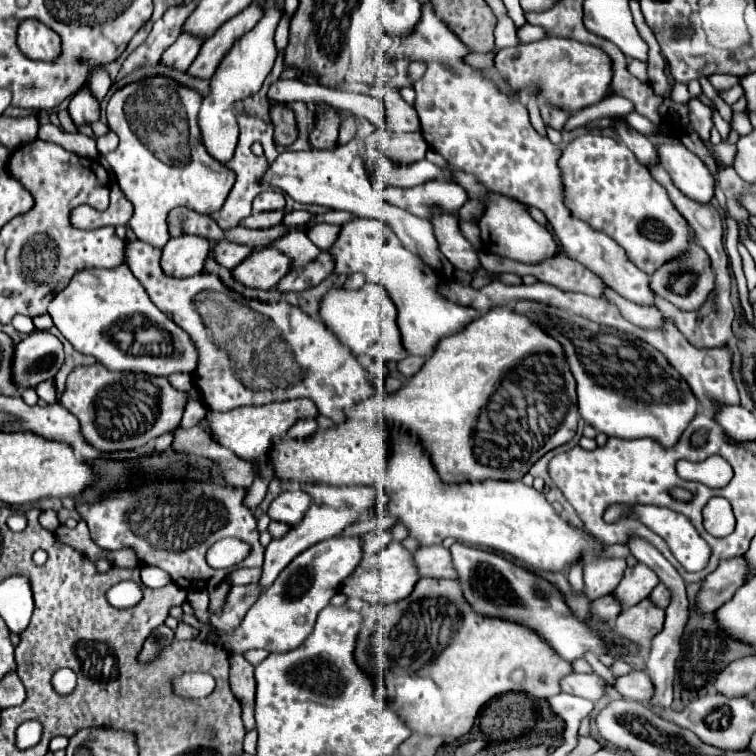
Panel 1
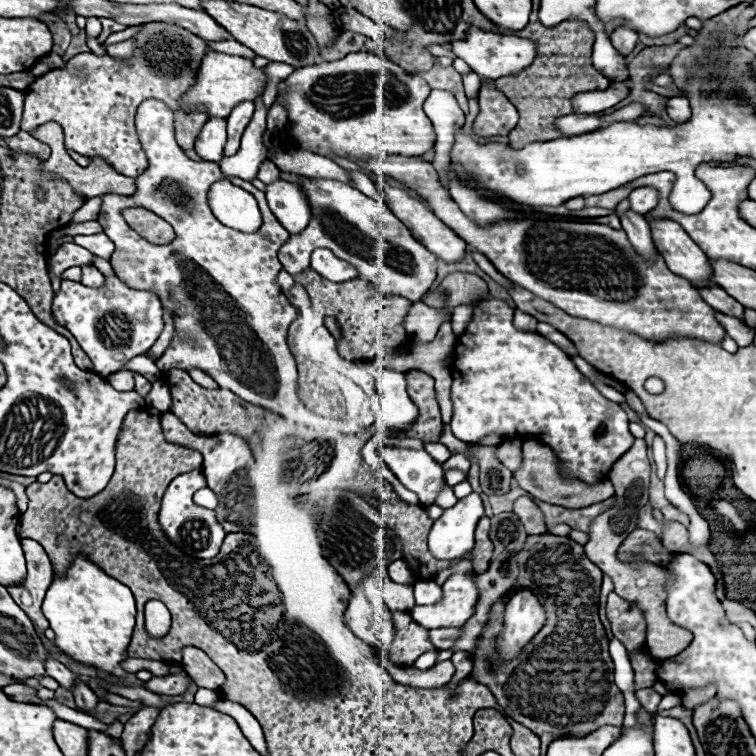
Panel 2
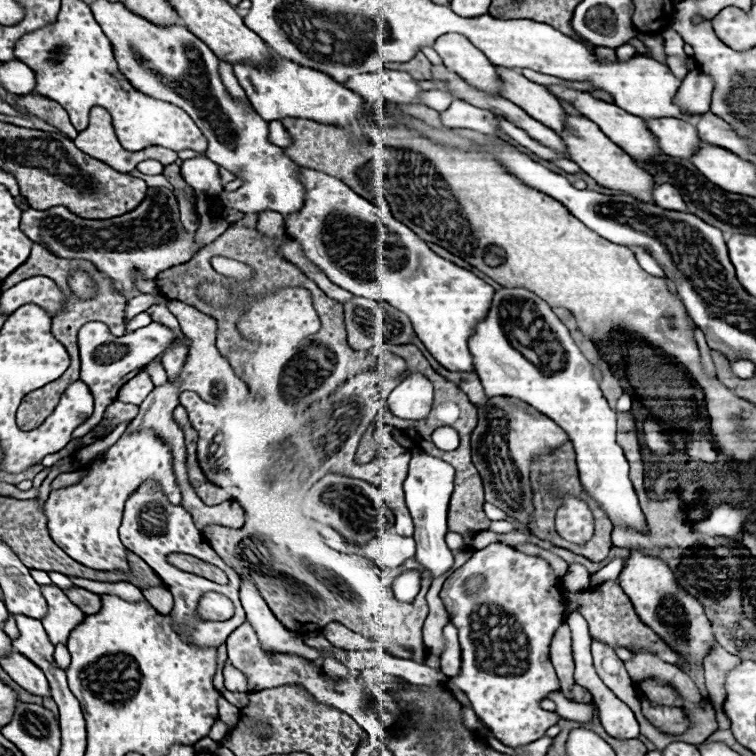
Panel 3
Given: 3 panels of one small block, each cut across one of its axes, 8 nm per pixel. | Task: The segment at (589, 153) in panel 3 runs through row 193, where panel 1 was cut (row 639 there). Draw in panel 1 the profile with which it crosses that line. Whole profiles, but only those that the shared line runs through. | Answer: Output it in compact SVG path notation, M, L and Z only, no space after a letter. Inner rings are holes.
M648 598L638 602L638 606L630 606L620 612L620 616L612 622L612 630L616 636L642 644L650 642L664 624L664 610L654 606Z

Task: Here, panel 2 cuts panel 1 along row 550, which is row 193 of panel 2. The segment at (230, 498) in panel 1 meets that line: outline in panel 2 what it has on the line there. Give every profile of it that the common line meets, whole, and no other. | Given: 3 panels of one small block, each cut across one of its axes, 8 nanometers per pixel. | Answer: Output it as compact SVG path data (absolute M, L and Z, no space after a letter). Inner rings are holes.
M146 100L140 104L138 114L136 114L136 132L138 138L148 154L148 170L140 176L136 176L136 194L134 196L116 196L116 194L106 194L102 198L102 208L98 222L104 228L104 234L110 236L116 244L116 252L112 254L112 268L118 272L118 276L132 288L140 290L152 290L160 296L164 302L166 310L174 314L174 324L178 332L186 332L188 336L194 338L194 344L188 344L184 340L174 340L172 346L166 350L162 358L156 360L156 366L160 374L168 374L170 370L184 370L190 372L190 368L198 368L212 376L220 388L232 390L236 396L242 400L268 408L276 414L282 414L286 418L298 420L306 426L318 428L318 426L328 426L330 420L314 414L300 398L296 390L296 360L288 350L286 344L286 330L290 322L296 318L296 308L290 303L287 296L276 284L254 284L254 280L276 280L278 272L282 270L276 254L282 244L290 238L290 234L280 226L276 216L270 212L268 202L264 198L264 192L254 188L250 182L236 178L236 176L224 176L218 168L216 162L196 162L188 158L182 148L174 140L174 114L166 104L160 100ZM218 180L230 180L232 184L248 190L260 206L262 212L262 226L254 234L244 234L238 230L232 230L224 224L220 224L214 214L208 208L208 190L214 182ZM124 208L146 208L172 224L176 232L176 240L166 244L166 246L154 246L148 244L144 238L140 238L122 218ZM162 280L186 280L186 284L162 284ZM214 280L234 280L234 284L214 284Z

